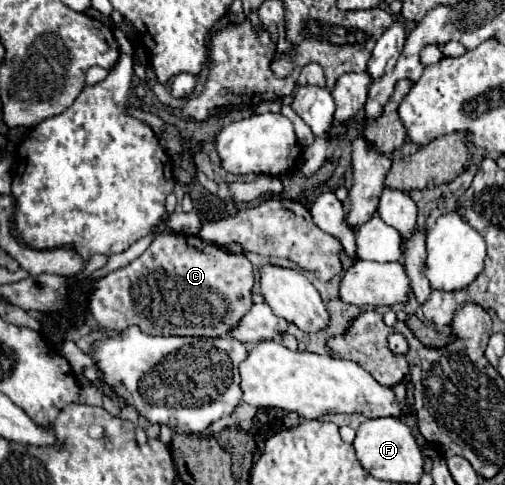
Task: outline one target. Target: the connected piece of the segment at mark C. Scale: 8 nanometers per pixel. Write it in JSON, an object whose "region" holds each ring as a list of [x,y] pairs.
{"region":[[[162,218],[156,226],[152,226],[152,232],[154,232],[154,240],[152,244],[146,248],[146,252],[142,256],[138,256],[134,262],[130,262],[128,266],[120,268],[120,270],[114,270],[110,272],[108,276],[100,278],[98,282],[92,284],[92,292],[88,294],[88,310],[90,314],[94,316],[94,320],[106,328],[106,330],[124,330],[128,326],[140,326],[140,330],[144,334],[150,334],[150,336],[206,336],[206,338],[220,338],[220,336],[226,336],[230,334],[238,322],[244,318],[244,314],[252,308],[252,284],[254,284],[254,272],[252,272],[252,264],[246,260],[244,254],[232,254],[216,244],[208,244],[208,242],[202,242],[200,236],[184,236],[184,234],[176,234],[176,232],[164,232],[166,228],[166,218]]]}

